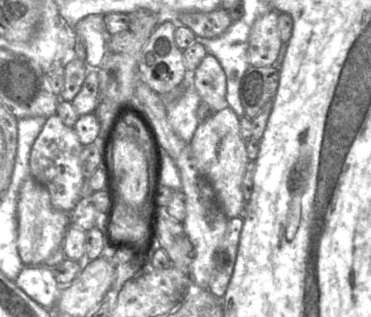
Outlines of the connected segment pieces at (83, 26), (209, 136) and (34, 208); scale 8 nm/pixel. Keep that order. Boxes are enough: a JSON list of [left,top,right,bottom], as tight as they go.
[[74,14,109,71],[190,106,249,219],[17,175,86,266]]

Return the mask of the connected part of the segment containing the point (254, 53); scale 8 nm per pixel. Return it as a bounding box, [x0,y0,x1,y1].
[247,9,282,66]

